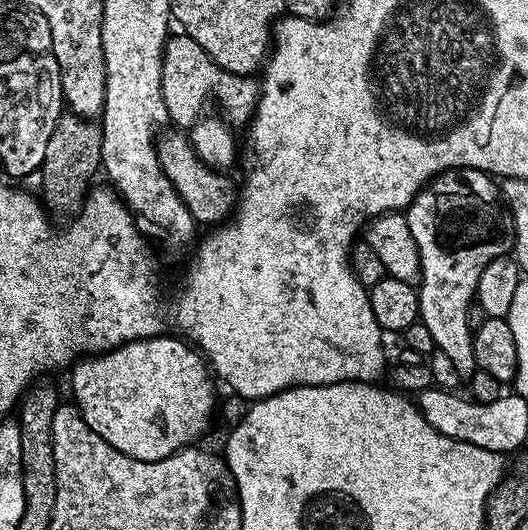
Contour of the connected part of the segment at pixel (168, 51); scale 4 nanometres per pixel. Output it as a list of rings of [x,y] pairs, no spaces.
[[[185,34],[171,35],[162,51],[162,73],[160,74],[160,90],[164,94],[164,106],[171,125],[188,130],[203,119],[206,103],[214,99],[222,107],[221,115],[231,125],[249,125],[254,107],[258,105],[260,84],[253,75],[237,76],[225,72],[215,60],[192,37]]]

